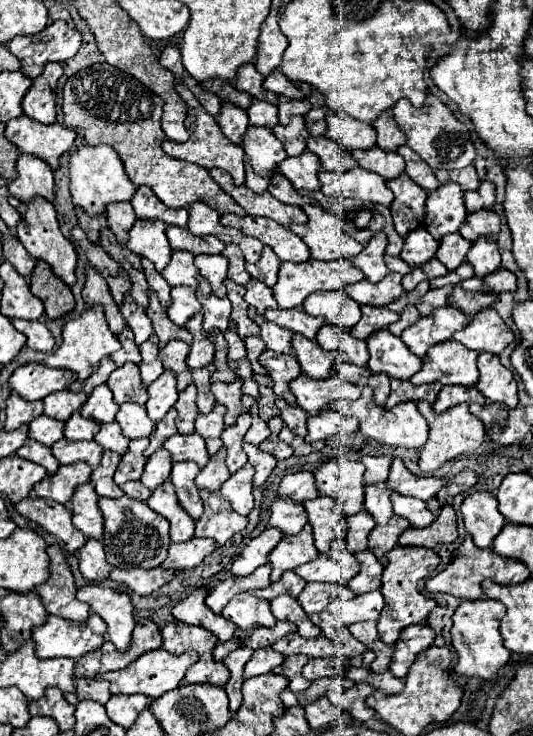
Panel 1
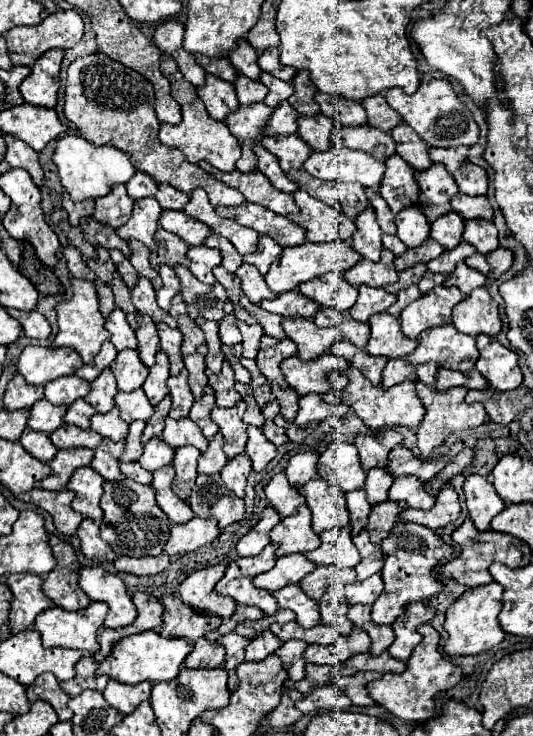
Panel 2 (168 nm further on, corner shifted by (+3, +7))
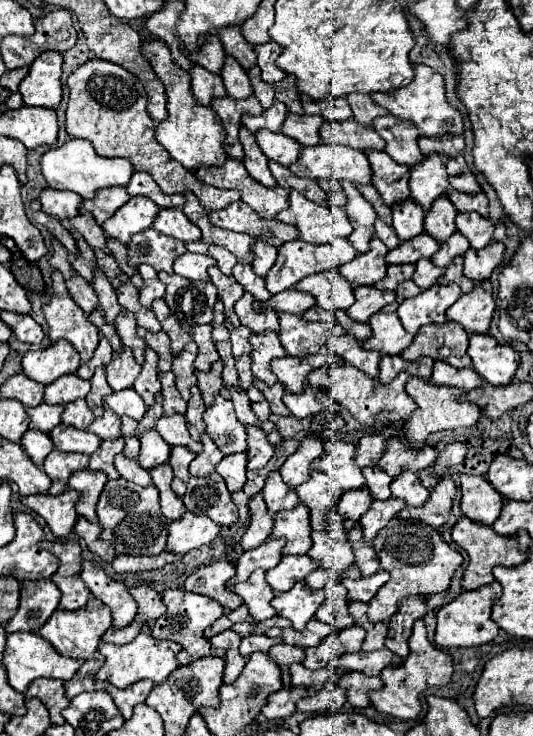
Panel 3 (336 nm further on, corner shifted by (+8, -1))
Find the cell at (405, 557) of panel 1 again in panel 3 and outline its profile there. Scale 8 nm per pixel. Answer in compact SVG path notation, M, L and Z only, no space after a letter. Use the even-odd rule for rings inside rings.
M393 518L373 540L373 548L381 560L381 568L391 574L389 582L369 602L369 620L387 622L399 608L399 602L409 596L431 596L449 588L453 572L461 566L463 556L451 548L435 528L417 522Z

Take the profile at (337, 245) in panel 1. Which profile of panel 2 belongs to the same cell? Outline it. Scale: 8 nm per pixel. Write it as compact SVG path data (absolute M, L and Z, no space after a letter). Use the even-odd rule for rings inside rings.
M298 188L294 194L298 204L298 214L290 214L288 218L302 228L306 228L308 242L330 242L330 240L350 240L356 232L354 220L344 216L342 208L328 206L322 200L312 198L306 190Z

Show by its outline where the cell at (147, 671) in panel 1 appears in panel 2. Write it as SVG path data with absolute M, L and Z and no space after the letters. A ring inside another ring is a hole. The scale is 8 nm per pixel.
M146 630L134 636L128 636L126 640L118 640L118 644L114 644L108 660L102 660L98 664L96 674L108 674L110 678L122 682L122 684L140 684L144 680L156 684L156 682L164 682L164 680L172 680L178 676L184 658L188 656L190 648L194 646L192 640L186 638L164 638L154 630Z

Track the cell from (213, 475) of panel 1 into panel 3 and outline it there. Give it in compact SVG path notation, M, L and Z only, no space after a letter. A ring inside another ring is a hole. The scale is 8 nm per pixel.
M205 434L201 436L201 444L203 444L203 452L197 454L197 458L191 462L189 466L189 472L191 476L195 478L201 478L201 476L211 476L215 472L215 466L221 462L223 454L219 452L219 448L215 446L215 442Z

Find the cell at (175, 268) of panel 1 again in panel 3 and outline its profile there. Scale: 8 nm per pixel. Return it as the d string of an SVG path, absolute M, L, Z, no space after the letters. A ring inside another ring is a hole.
M147 228L145 232L137 232L129 242L129 262L133 266L149 264L157 272L173 272L173 262L187 248L179 240L173 240L155 228Z

